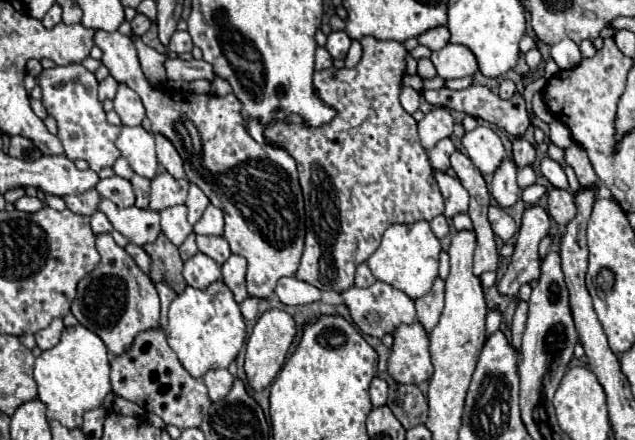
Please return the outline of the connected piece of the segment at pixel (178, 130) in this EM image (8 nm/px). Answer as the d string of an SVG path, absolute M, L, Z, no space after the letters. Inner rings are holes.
M97 31L95 45L103 51L101 63L111 75L129 85L143 101L151 131L167 137L185 163L185 177L195 183L209 201L225 215L225 233L231 253L247 259L247 293L249 297L269 299L281 277L293 277L305 243L303 195L297 181L293 157L279 147L259 145L245 131L241 121L241 103L233 93L219 97L215 93L197 95L193 91L171 95L149 87L137 61L133 39L113 31Z

